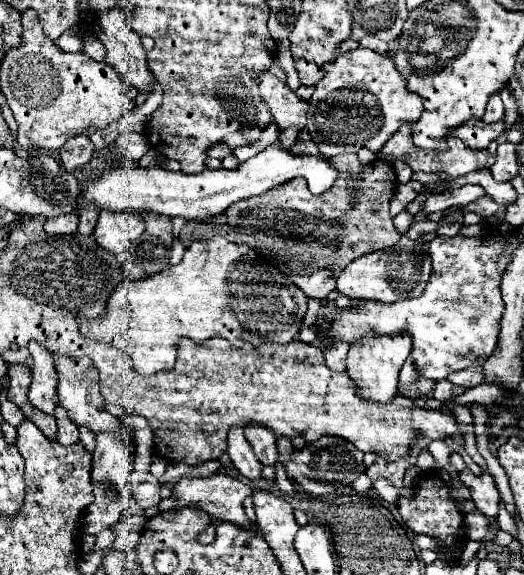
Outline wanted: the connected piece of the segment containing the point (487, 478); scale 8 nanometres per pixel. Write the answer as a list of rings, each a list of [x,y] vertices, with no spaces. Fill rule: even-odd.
[[[465,467],[459,473],[459,481],[469,487],[471,499],[475,501],[477,509],[481,513],[485,513],[489,519],[495,519],[497,511],[499,511],[499,491],[495,485],[495,477],[489,471],[475,475],[475,473],[471,473],[469,467]]]

